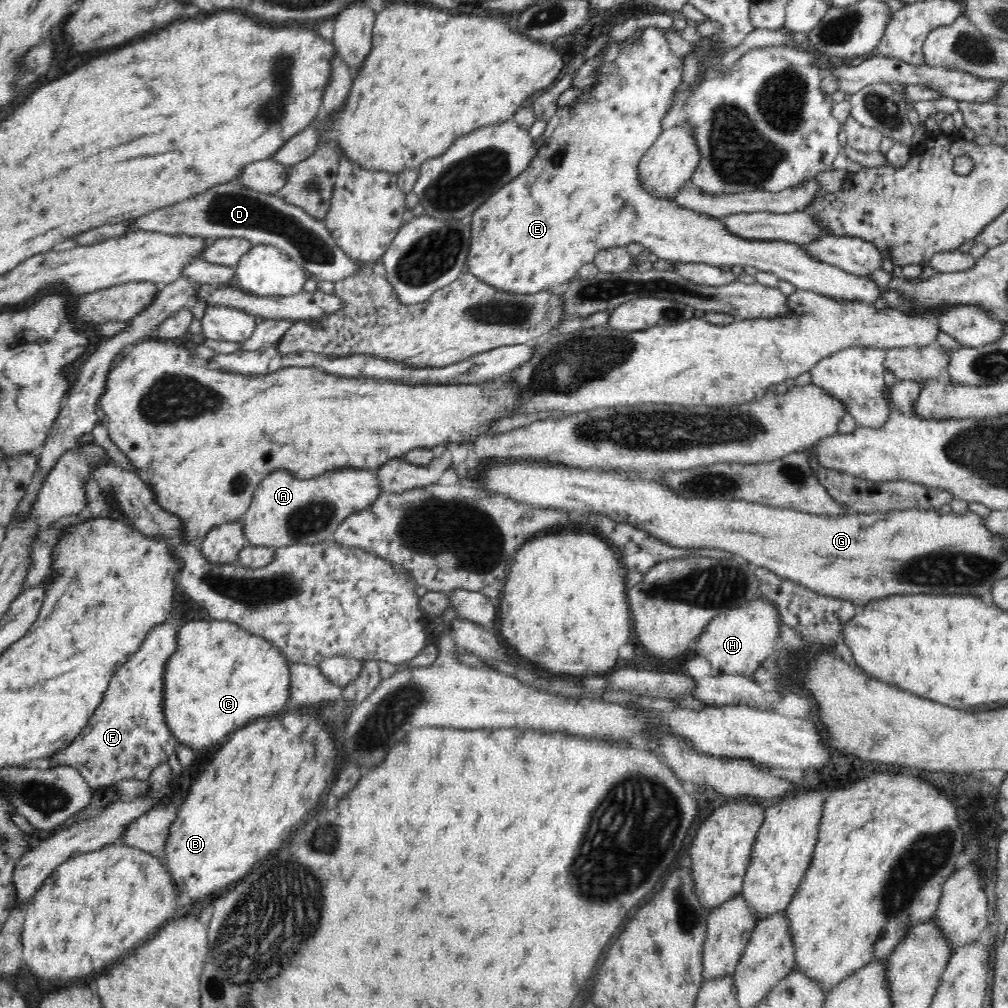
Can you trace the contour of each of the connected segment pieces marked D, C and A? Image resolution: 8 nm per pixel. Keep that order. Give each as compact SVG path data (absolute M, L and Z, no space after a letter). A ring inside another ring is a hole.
M239 181L217 184L206 192L193 196L188 200L156 209L144 216L126 221L130 222L130 230L132 231L160 232L170 236L188 235L188 237L206 239L206 241L220 238L240 238L252 242L252 245L266 244L274 246L286 252L290 259L296 261L304 271L322 281L335 283L360 272L361 264L352 261L347 255L344 255L344 250L336 245L336 241L332 239L328 229L324 227L322 219L318 220L306 214L297 206L286 204L275 194L264 194L244 188Z
M191 620L177 628L177 645L164 667L163 702L167 728L179 744L202 749L226 740L236 730L260 717L280 715L289 696L290 660L269 641L230 621Z
M342 468L342 470L328 470L316 478L300 480L285 470L276 470L265 476L255 490L251 506L241 516L243 533L251 546L280 548L290 544L318 544L333 538L334 531L346 520L348 516L356 512L371 508L378 495L382 493L380 481L370 470L354 470Z

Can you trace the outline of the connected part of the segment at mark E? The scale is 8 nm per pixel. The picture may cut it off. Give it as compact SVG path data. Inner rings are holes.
M651 26L643 30L643 34L638 36L636 40L620 40L620 42L612 42L603 48L592 59L587 60L572 75L571 86L580 90L580 96L575 105L563 106L558 108L556 113L549 118L544 134L544 144L540 146L536 156L532 158L528 168L524 169L514 180L505 184L500 190L491 194L474 212L470 224L470 252L466 258L466 271L473 274L478 280L489 284L490 287L496 288L496 291L502 291L511 294L532 295L543 291L548 291L558 284L564 284L567 280L572 280L577 276L577 271L587 263L593 263L595 257L602 251L615 247L626 247L630 243L641 244L645 248L650 249L650 253L654 253L659 260L675 263L702 263L712 267L724 266L751 266L759 271L774 273L779 280L786 280L790 284L794 284L796 289L816 292L822 296L828 296L835 300L862 300L863 302L874 304L877 297L881 294L884 286L879 286L868 276L858 276L852 273L844 272L841 268L836 268L830 264L824 264L816 260L816 257L808 256L804 248L800 245L788 243L787 241L766 241L766 240L745 240L728 232L724 227L722 218L714 218L706 216L699 212L692 212L687 208L682 208L671 199L664 197L654 197L642 186L639 180L639 162L644 153L655 143L657 136L663 131L660 122L667 112L674 105L673 94L677 86L683 81L681 76L683 73L684 56L676 56L669 46L668 40L662 30L658 30Z

